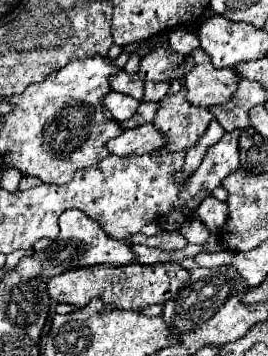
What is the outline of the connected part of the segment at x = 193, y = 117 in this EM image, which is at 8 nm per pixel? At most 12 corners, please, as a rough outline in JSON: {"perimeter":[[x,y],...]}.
{"perimeter":[[166,95],[154,125],[168,151],[188,151],[212,121],[208,107]]}

